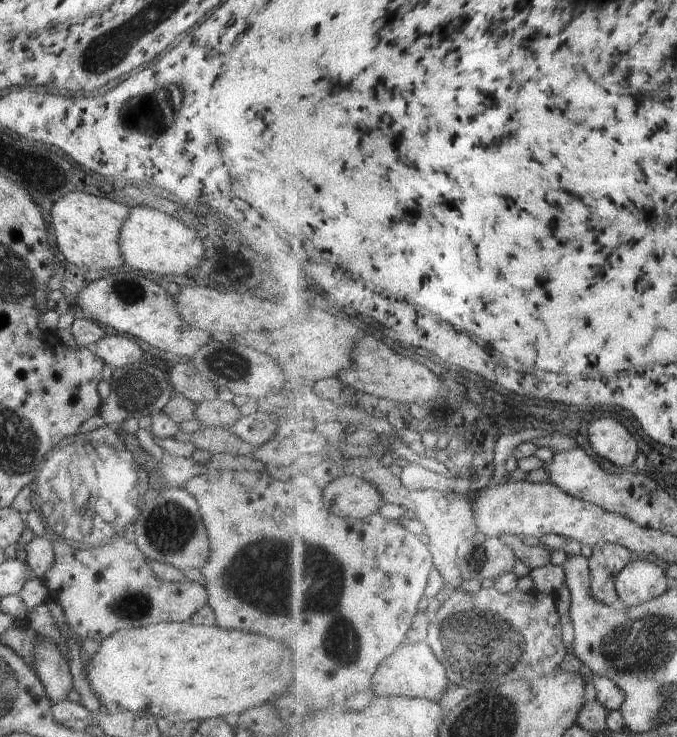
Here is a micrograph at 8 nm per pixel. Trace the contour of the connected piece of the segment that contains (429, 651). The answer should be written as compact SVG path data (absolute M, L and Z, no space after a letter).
M407 640L401 648L378 668L374 676L374 690L378 697L410 696L439 702L451 684L449 670L427 642Z

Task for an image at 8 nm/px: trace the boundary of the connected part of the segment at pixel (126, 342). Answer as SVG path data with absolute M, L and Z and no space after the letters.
M106 335L91 348L112 369L124 368L144 360L144 351L126 335Z

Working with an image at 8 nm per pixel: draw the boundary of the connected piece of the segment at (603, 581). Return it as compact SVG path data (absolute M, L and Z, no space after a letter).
M622 544L595 545L590 556L592 590L594 596L606 604L619 606L621 596L617 589L620 573L634 560L635 554Z

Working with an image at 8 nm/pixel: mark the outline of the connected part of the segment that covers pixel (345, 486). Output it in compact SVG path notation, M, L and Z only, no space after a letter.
M345 473L324 490L326 508L341 517L366 520L385 504L382 492L370 480L353 474Z

